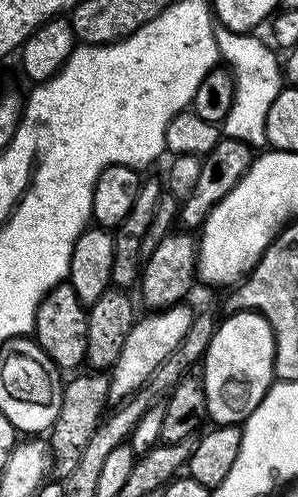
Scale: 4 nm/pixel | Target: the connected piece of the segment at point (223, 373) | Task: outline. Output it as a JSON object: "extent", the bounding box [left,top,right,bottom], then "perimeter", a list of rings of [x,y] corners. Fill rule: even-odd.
{"extent":[203,311,277,425],"perimeter":[[[234,311],[226,314],[217,324],[211,345],[205,350],[203,382],[205,385],[205,414],[217,425],[241,425],[264,399],[275,382],[273,358],[277,345],[273,341],[271,325],[259,311]]]}

